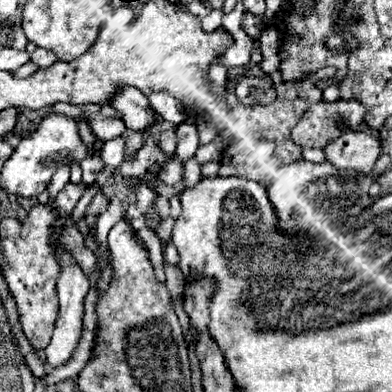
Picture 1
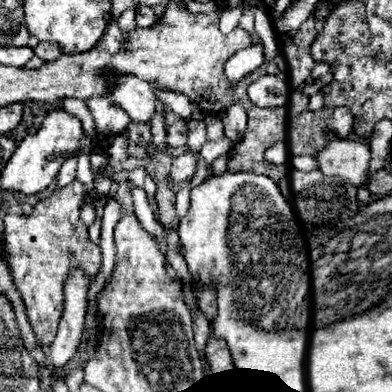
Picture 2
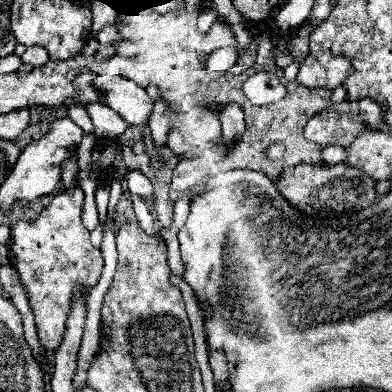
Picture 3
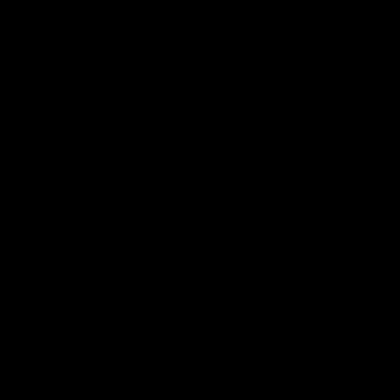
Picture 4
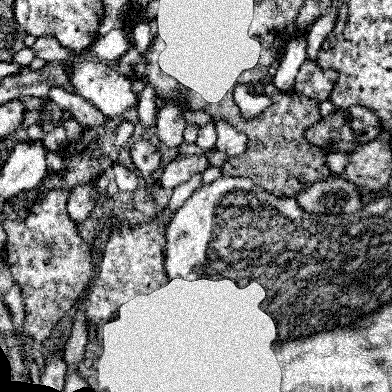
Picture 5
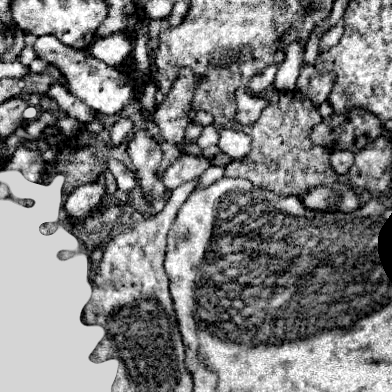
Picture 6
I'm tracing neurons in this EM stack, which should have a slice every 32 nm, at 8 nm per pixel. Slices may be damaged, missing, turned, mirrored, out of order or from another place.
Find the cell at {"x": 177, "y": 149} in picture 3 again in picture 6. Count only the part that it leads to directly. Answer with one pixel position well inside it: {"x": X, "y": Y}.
{"x": 171, "y": 116}

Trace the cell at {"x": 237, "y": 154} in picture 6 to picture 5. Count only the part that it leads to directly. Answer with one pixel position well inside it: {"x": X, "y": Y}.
{"x": 233, "y": 142}

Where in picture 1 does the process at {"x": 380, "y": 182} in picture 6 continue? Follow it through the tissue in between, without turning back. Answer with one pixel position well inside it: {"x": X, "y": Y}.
{"x": 356, "y": 150}

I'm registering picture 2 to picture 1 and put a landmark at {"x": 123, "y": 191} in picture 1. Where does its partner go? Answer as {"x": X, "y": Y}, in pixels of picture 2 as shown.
{"x": 131, "y": 186}

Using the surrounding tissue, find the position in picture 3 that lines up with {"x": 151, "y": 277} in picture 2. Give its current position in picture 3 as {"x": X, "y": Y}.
{"x": 152, "y": 283}

